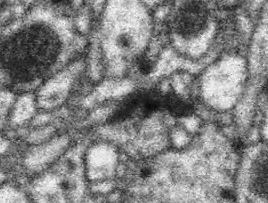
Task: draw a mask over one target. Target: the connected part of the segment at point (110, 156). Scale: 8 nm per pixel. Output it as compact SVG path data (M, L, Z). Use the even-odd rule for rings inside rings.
M96 142L86 154L86 178L90 182L104 182L116 178L124 156L116 142Z

